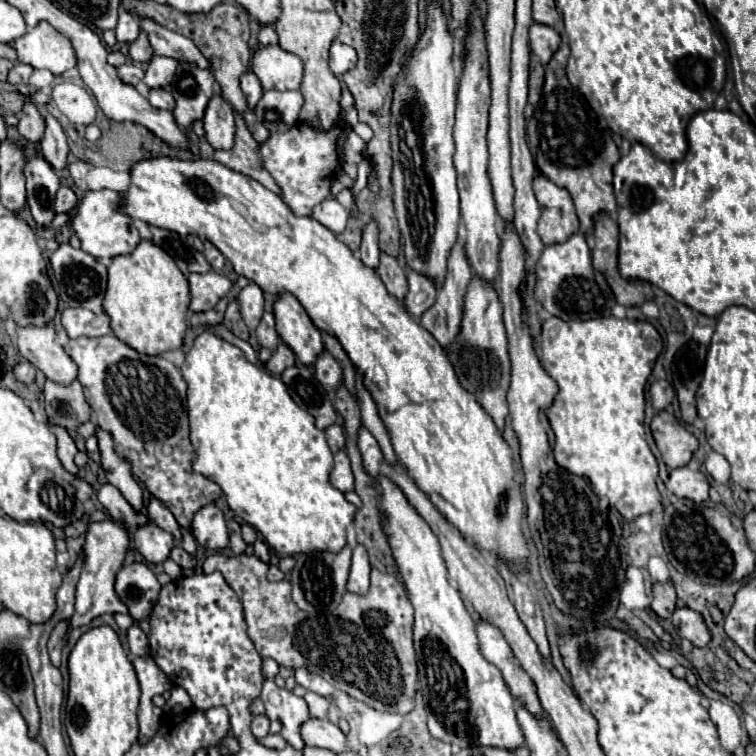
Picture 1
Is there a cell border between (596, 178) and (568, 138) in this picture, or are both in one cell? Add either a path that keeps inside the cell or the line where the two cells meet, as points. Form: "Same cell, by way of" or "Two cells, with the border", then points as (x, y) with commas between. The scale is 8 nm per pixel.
Same cell, by way of (580, 159)

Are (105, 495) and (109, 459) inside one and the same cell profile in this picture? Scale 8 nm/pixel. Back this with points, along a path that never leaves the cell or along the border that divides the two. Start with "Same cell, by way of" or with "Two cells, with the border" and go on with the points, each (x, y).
Two cells, with the border (108, 483), (111, 483), (116, 489), (120, 490), (120, 493), (124, 495), (126, 501), (132, 506), (132, 509), (135, 509), (136, 513), (141, 513)

